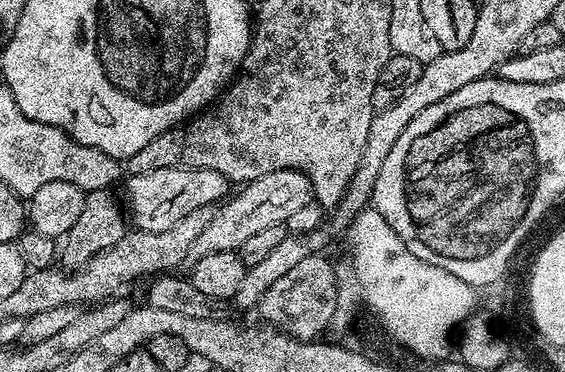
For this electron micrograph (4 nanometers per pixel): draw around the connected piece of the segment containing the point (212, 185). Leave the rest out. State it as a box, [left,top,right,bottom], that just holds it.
[126,168,230,232]

